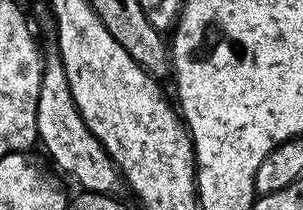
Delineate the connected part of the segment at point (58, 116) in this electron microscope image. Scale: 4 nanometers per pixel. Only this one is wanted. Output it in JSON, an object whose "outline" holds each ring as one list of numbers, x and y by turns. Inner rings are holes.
{"outline":[[54,50,50,53,47,51,42,61,40,98,36,98,36,130,41,147,46,147,47,154,54,159,53,167,63,177,71,176,79,184,78,188,81,191,109,194,118,194,120,193,118,191,123,191,122,173,118,171,118,167,114,165,112,158,104,150,104,146,100,146,92,130,88,130,76,106,76,98,72,98,64,62,61,55]]}

